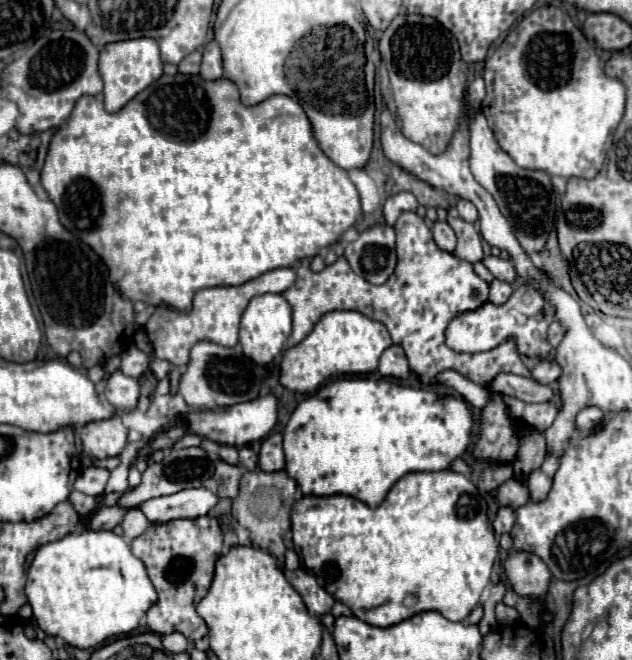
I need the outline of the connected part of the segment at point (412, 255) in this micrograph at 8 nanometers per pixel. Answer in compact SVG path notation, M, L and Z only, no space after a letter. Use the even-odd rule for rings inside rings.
M403 212L395 224L395 230L397 268L393 276L381 286L369 284L367 280L357 276L349 268L345 258L337 258L335 264L325 266L325 270L321 272L311 272L309 262L301 262L301 266L295 270L297 282L283 292L283 298L293 310L293 332L287 340L287 348L299 344L299 340L303 340L311 332L313 324L323 314L333 310L357 310L367 318L373 318L387 326L393 342L405 350L411 370L423 384L437 382L435 378L443 370L455 370L481 388L487 388L499 374L517 374L531 378L531 370L523 364L513 340L505 340L497 348L477 354L455 352L447 346L447 324L463 312L481 308L489 300L489 284L475 274L471 262L461 260L451 252L443 252L435 244L431 228L415 212ZM473 290L479 292L477 298L473 298Z

